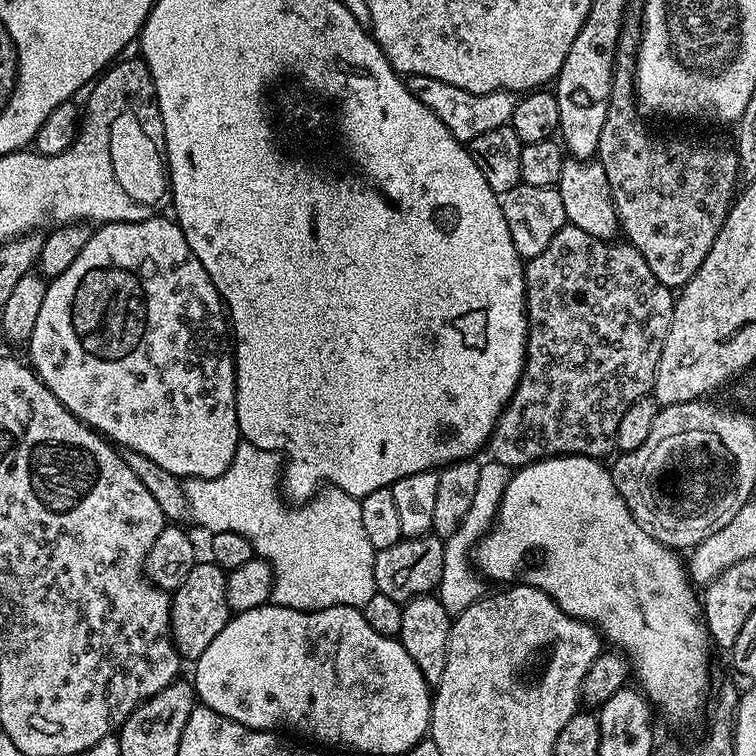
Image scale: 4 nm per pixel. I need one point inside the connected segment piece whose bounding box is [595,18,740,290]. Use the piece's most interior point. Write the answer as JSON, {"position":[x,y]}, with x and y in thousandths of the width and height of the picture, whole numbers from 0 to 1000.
{"position":[889,259]}

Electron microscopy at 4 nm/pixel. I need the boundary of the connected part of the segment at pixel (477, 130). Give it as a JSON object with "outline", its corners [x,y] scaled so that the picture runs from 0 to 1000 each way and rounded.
{"outline":[[[563,98],[541,99],[537,110],[542,124],[548,124],[548,130],[553,130],[563,146],[574,146],[585,167],[590,167],[590,172],[595,172],[595,177],[610,188],[626,185],[632,183],[632,177],[643,177],[643,172],[656,172],[659,167],[673,163],[684,134],[684,128],[675,122],[627,124],[622,119],[606,119],[606,114],[595,114],[595,108],[563,103]]]}

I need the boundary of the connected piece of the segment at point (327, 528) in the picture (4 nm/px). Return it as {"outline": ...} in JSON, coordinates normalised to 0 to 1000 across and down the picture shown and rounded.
{"outline":[[[320,585],[312,591],[304,616],[288,627],[288,632],[249,632],[242,636],[242,643],[253,687],[259,687],[271,698],[271,705],[310,701],[310,706],[320,706],[320,712],[331,717],[335,731],[360,750],[358,798],[401,810],[419,810],[442,802],[480,806],[481,799],[489,796],[497,784],[495,743],[499,728],[489,722],[489,712],[484,712],[484,701],[479,697],[479,669],[475,660],[450,646],[429,643],[411,661],[403,661],[396,669],[382,669],[373,660],[372,599],[347,595],[341,590]]]}

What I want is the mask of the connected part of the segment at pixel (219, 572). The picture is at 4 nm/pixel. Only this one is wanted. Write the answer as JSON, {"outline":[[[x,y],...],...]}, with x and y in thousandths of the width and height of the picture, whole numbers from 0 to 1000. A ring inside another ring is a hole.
{"outline":[[[262,743],[257,754],[251,754],[246,770],[241,770],[241,775],[226,784],[226,791],[228,806],[222,827],[228,829],[228,848],[239,874],[257,876],[265,868],[265,861],[278,854],[283,844],[288,844],[294,828],[299,828],[304,817],[299,796],[299,758],[283,745]]]}

